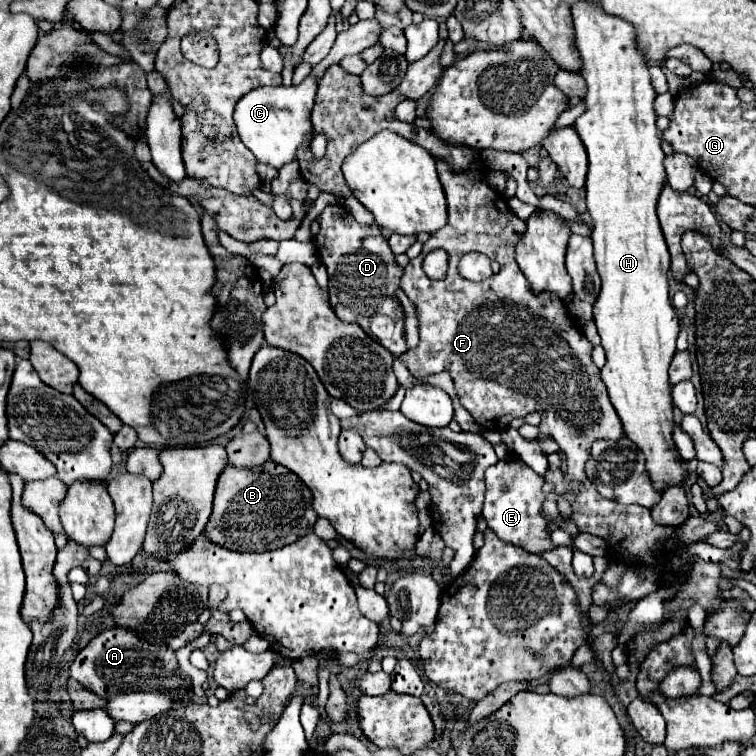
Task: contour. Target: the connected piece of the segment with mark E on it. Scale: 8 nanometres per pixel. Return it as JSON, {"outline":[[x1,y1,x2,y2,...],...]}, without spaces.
{"outline":[[506,456,496,466,490,466,486,470,486,498,482,516,500,540,520,546,534,554,554,548,550,536,544,534,549,523,542,518,540,512,542,502,546,498,542,492,542,484,544,478,538,476,532,468,524,466,524,462,518,456]]}

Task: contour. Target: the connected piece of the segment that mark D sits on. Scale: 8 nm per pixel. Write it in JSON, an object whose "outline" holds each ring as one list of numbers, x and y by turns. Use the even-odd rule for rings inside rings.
{"outline":[[326,206,324,212,318,216,318,224,320,232,314,238,314,246,318,248,318,258,322,260,330,276,328,294,332,310,342,322,356,322,360,328,366,330,370,338,380,342,392,354,404,354,408,350,404,344,404,312,394,296,394,290,400,284,402,268,396,264,386,240,382,240,380,228,376,224,360,226,342,206],[378,314,384,314,394,322,392,340,378,340,372,334,372,320]]}

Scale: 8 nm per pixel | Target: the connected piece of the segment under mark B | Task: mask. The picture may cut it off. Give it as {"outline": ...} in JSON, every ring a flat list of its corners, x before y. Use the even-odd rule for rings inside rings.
{"outline":[[268,460,262,466,256,468,234,468,234,466,226,466,224,472,218,478,218,486,216,486,216,494,214,494,214,510,212,516,206,524,206,536,228,548,228,550,240,550,240,552,266,552,266,550,276,550,282,546,288,546,292,542,296,542,298,538,302,538,304,534,308,534,314,526,314,522,318,520,318,514,312,508,312,492,310,488,288,468],[262,518,268,518,270,524,262,524]]}

